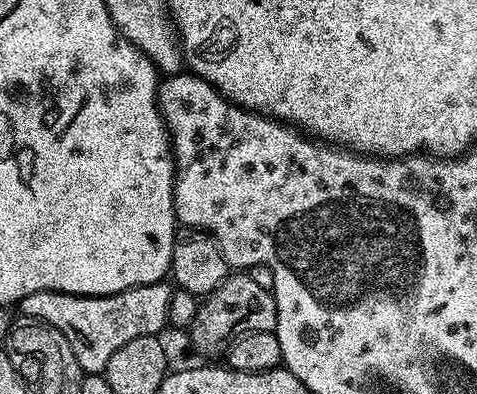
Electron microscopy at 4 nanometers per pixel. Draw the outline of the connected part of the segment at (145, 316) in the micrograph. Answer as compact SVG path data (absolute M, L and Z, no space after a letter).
M163 281L115 295L65 295L59 291L41 291L28 293L21 301L20 310L27 320L47 323L58 330L68 341L83 372L102 373L120 345L128 345L128 341L136 341L136 337L161 336L162 330L167 330L171 290L171 284Z

